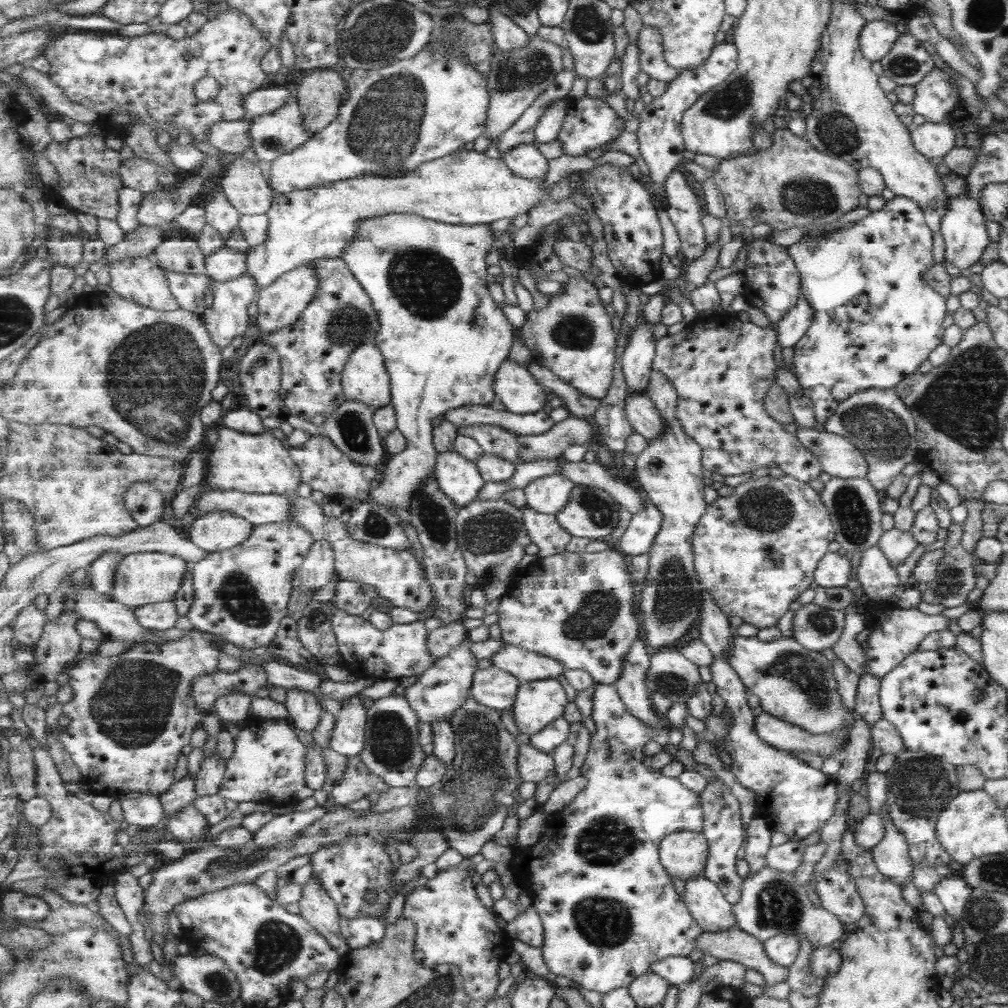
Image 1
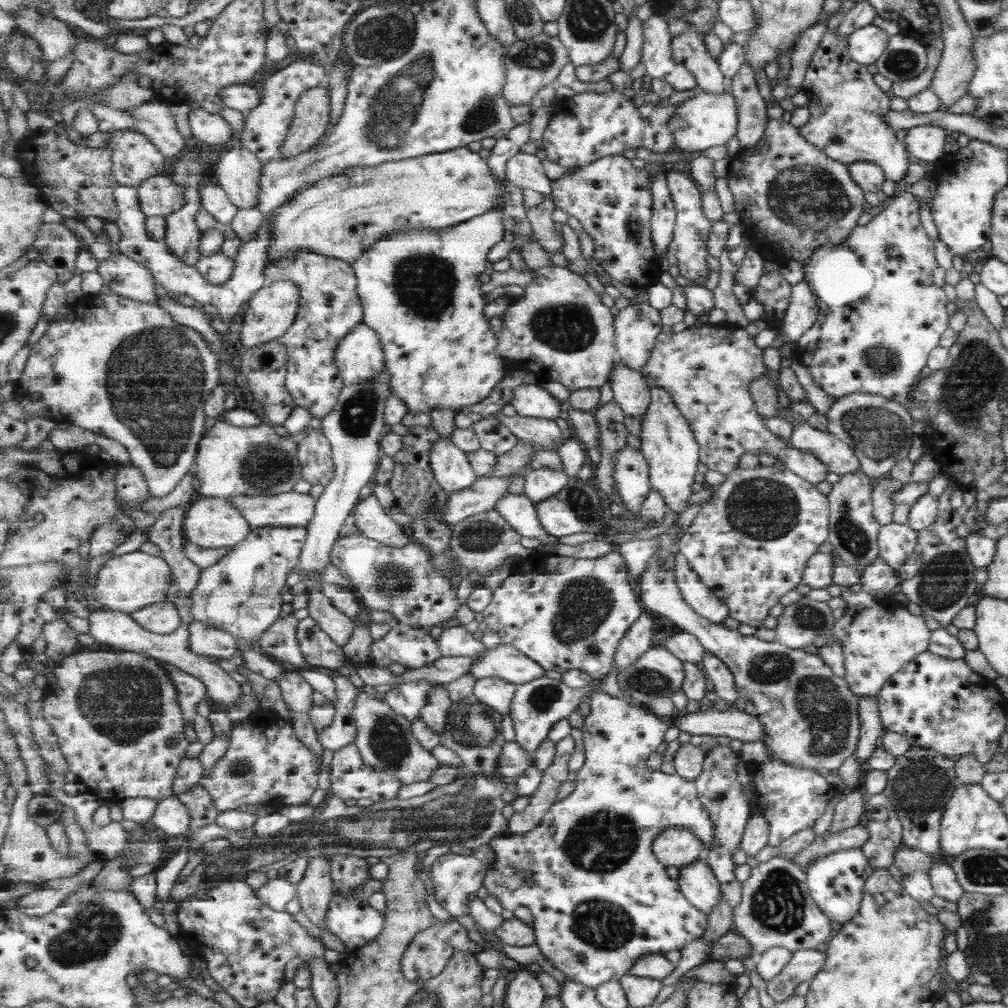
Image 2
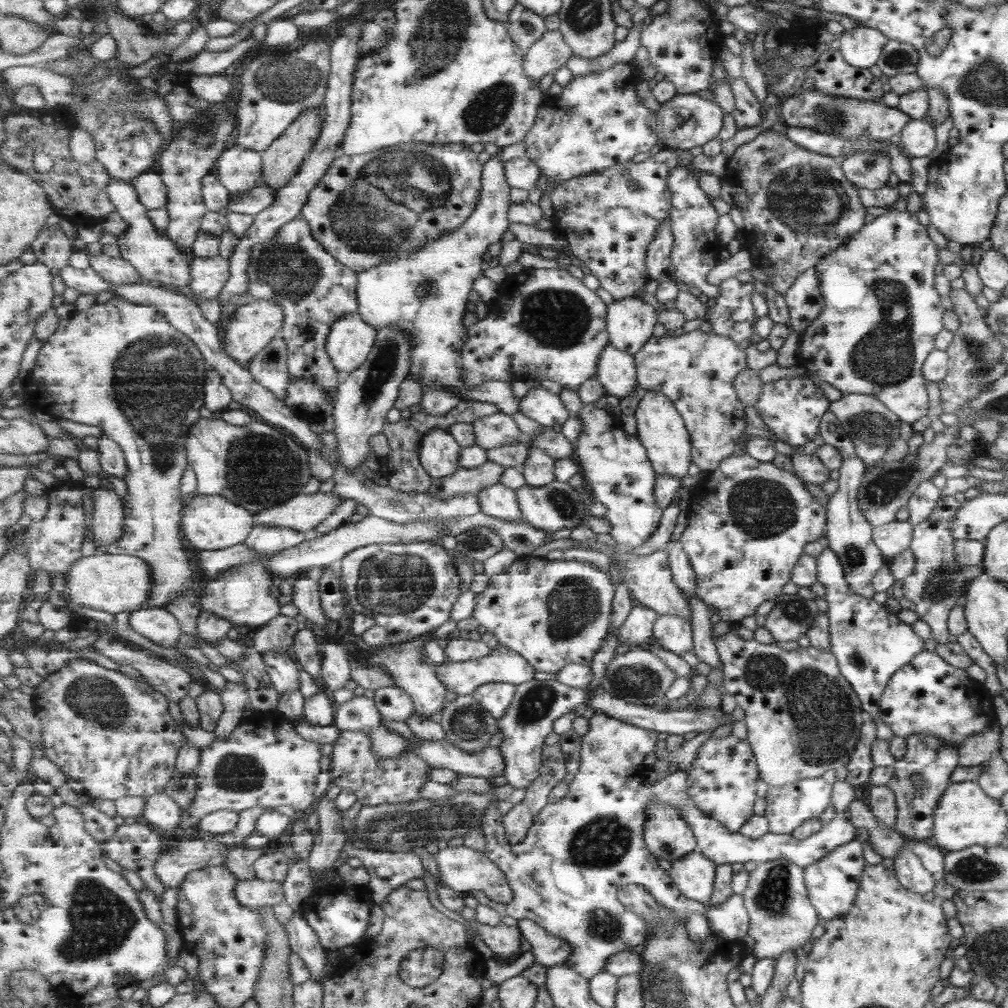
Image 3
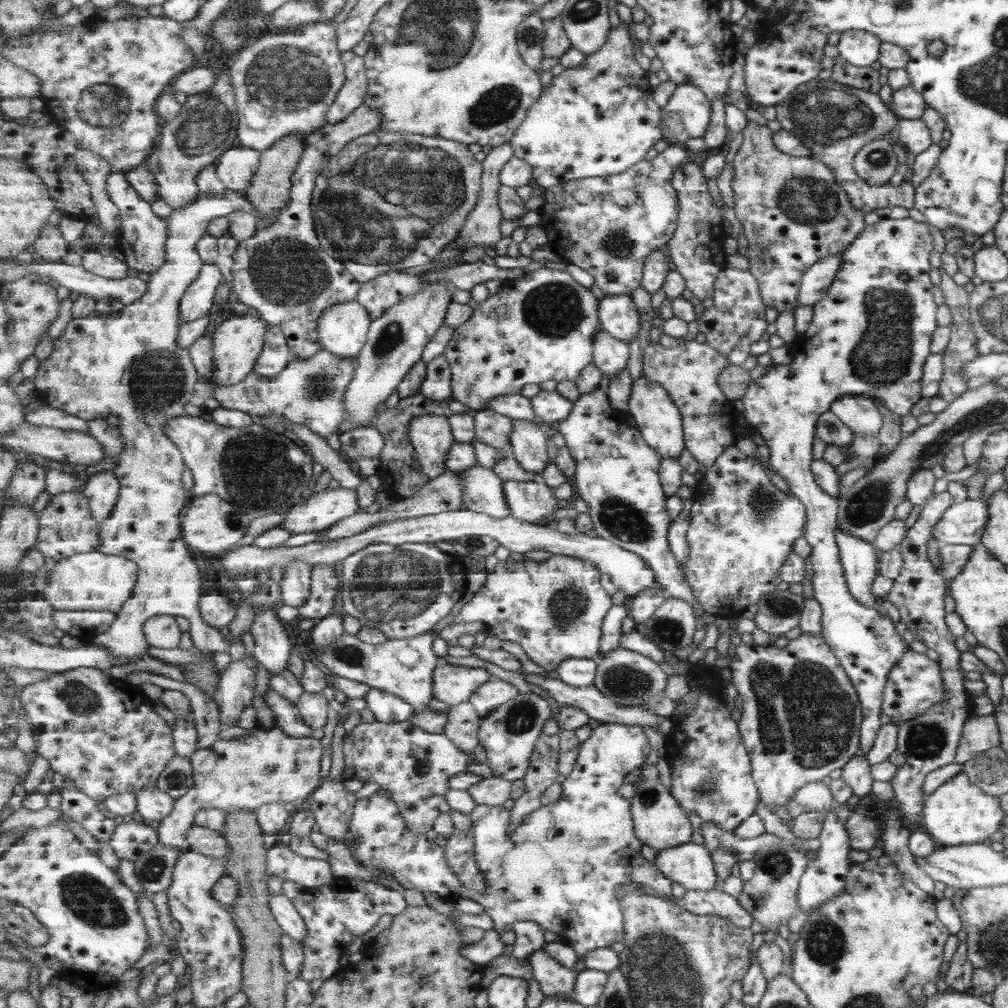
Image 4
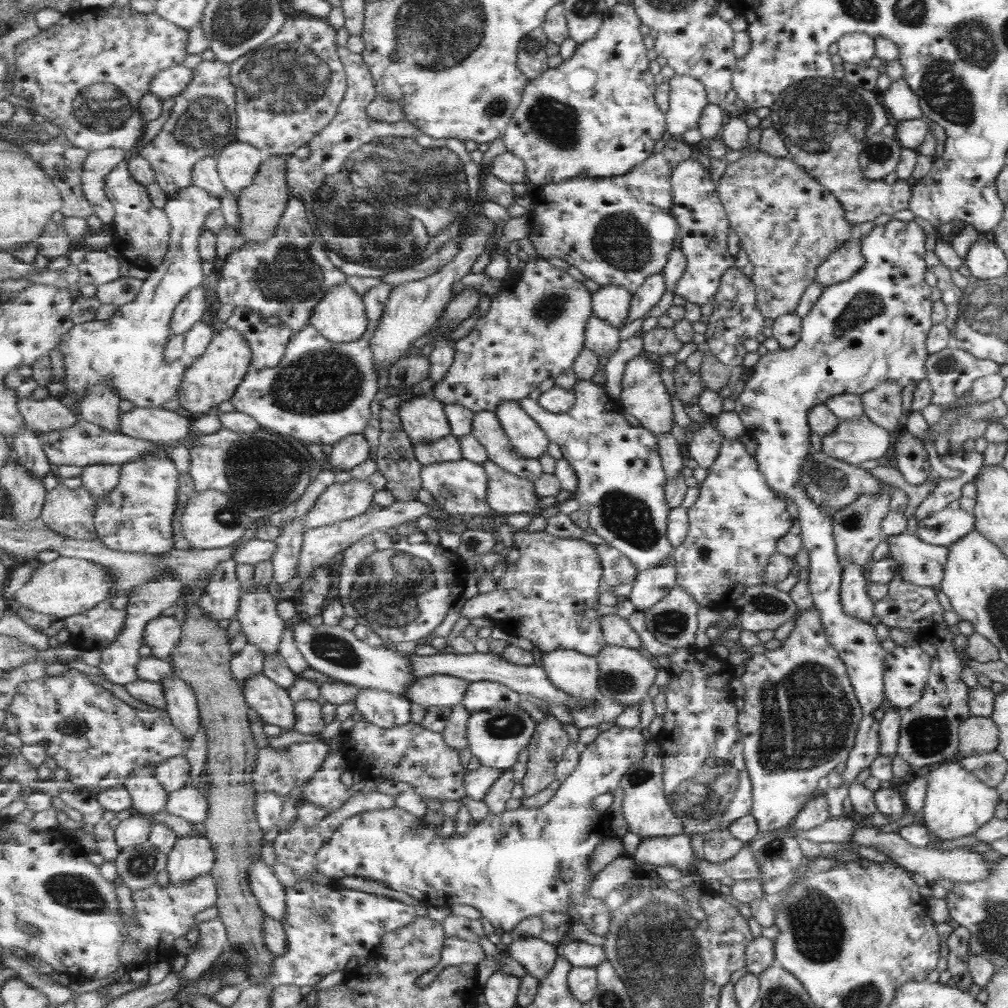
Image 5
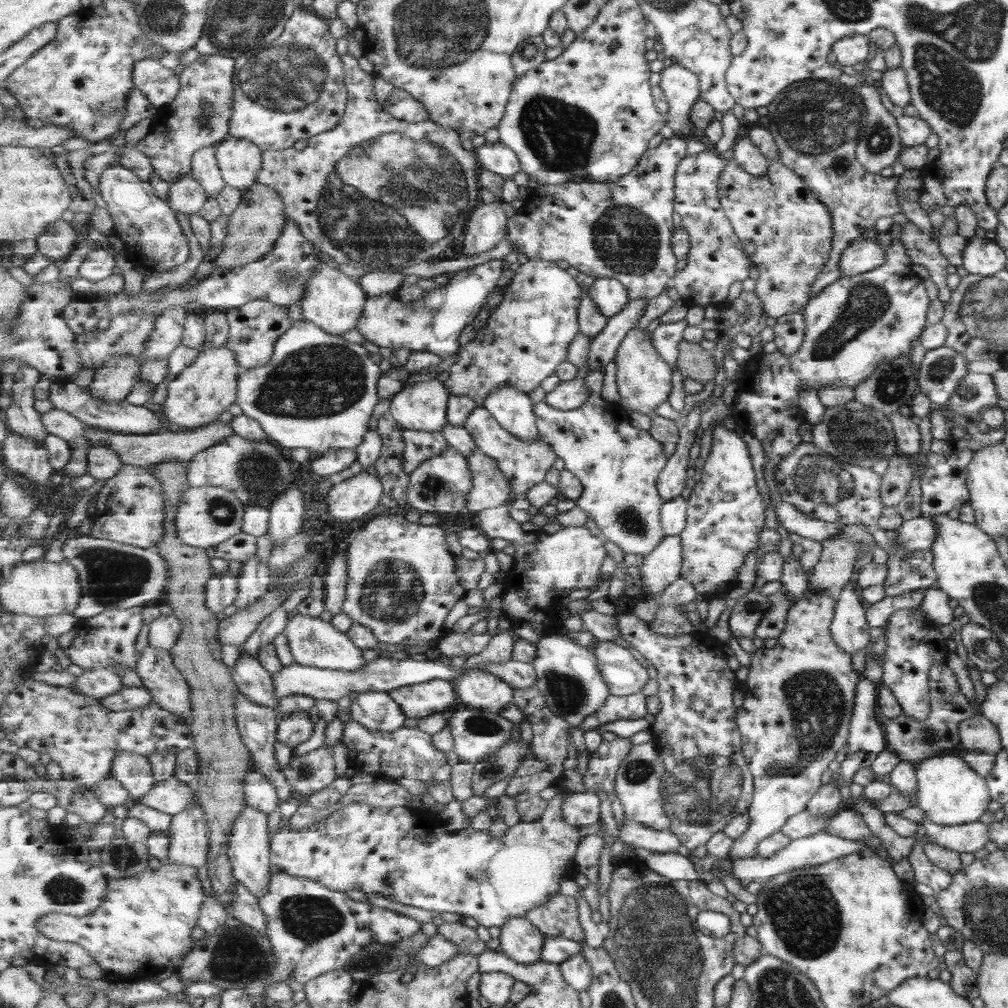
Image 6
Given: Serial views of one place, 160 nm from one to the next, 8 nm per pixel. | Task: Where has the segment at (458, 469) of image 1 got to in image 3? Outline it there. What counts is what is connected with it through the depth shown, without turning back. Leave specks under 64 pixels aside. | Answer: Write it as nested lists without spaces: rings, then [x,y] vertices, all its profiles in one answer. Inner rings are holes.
[[[433,428],[421,442],[421,463],[434,479],[445,478],[461,468],[462,450],[449,431]]]

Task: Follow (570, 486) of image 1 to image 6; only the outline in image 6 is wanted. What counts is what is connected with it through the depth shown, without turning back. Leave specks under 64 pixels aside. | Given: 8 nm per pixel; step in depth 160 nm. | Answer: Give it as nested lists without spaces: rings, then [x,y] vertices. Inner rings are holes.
[[[503,386],[487,397],[485,409],[515,438],[523,442],[541,440],[541,430],[529,394],[523,394],[512,386]]]

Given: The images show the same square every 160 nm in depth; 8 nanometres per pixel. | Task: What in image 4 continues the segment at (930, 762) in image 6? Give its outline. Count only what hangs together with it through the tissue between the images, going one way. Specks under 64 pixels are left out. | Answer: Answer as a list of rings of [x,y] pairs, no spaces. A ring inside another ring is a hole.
[[[959,771],[923,798],[920,828],[941,846],[986,843],[986,839],[998,830],[1004,815],[998,797],[979,790],[965,773]]]

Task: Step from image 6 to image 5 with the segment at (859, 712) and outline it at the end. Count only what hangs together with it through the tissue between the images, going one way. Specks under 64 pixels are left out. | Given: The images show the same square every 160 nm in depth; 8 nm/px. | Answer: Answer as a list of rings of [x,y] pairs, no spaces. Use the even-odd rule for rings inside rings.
[[[891,219],[885,224],[874,225],[871,231],[865,236],[860,238],[860,251],[864,258],[864,263],[859,270],[855,274],[852,274],[847,280],[836,282],[831,284],[831,286],[826,286],[820,295],[818,296],[818,300],[814,302],[813,308],[809,313],[805,314],[803,318],[800,318],[800,335],[799,340],[791,347],[786,350],[782,350],[781,348],[776,351],[766,351],[765,354],[762,355],[760,361],[751,368],[753,370],[752,377],[746,382],[744,386],[743,392],[736,398],[735,400],[735,411],[739,414],[741,421],[745,424],[747,428],[748,435],[755,439],[758,442],[758,448],[756,450],[756,459],[759,462],[760,470],[763,473],[763,478],[766,479],[766,482],[769,484],[771,490],[774,491],[775,494],[779,495],[779,498],[783,498],[785,501],[790,500],[788,504],[792,504],[795,509],[796,514],[796,523],[797,527],[799,527],[799,536],[802,542],[802,548],[807,550],[808,554],[808,567],[809,573],[806,579],[806,585],[808,591],[810,592],[812,603],[815,609],[820,612],[820,618],[822,621],[822,625],[824,626],[824,630],[826,633],[827,642],[831,643],[831,646],[834,646],[834,649],[837,651],[839,659],[841,663],[843,663],[844,668],[846,669],[847,676],[849,677],[850,683],[852,684],[852,689],[854,690],[854,695],[856,696],[857,702],[860,704],[860,722],[858,724],[858,728],[856,730],[856,735],[854,736],[854,745],[851,747],[849,751],[848,757],[846,758],[845,768],[840,772],[840,778],[842,783],[838,786],[838,788],[828,788],[825,793],[823,793],[824,799],[827,801],[828,811],[830,814],[830,818],[835,818],[839,816],[843,816],[843,808],[841,807],[841,801],[845,800],[848,797],[847,790],[848,786],[857,778],[857,774],[861,772],[861,770],[865,770],[870,764],[872,760],[875,760],[875,757],[878,755],[879,749],[879,739],[878,739],[878,721],[873,718],[871,712],[873,710],[877,710],[881,702],[883,702],[884,692],[882,691],[882,674],[883,669],[885,668],[885,651],[881,649],[881,645],[879,645],[879,639],[877,640],[877,636],[875,635],[875,629],[873,626],[869,625],[868,622],[863,622],[854,616],[849,616],[844,613],[842,609],[840,598],[839,598],[839,585],[840,585],[840,574],[842,571],[842,565],[840,564],[840,559],[835,554],[835,545],[832,537],[832,516],[827,515],[827,513],[823,513],[822,506],[819,506],[818,503],[813,502],[803,490],[803,487],[800,485],[799,477],[800,477],[800,468],[807,462],[807,452],[809,452],[809,428],[807,428],[807,422],[805,422],[805,418],[807,418],[810,413],[811,408],[813,406],[817,406],[819,404],[823,404],[827,400],[827,398],[831,396],[837,396],[837,394],[855,394],[861,395],[869,390],[873,390],[877,386],[877,384],[881,384],[881,382],[895,382],[895,386],[900,389],[905,389],[909,386],[909,384],[913,384],[914,386],[920,380],[925,379],[925,369],[924,369],[924,360],[928,356],[925,348],[925,339],[932,325],[930,314],[931,314],[931,300],[929,299],[930,287],[923,281],[923,272],[926,271],[925,261],[924,261],[924,240],[925,233],[919,225],[917,225],[913,220],[912,221],[901,221],[897,219]]]

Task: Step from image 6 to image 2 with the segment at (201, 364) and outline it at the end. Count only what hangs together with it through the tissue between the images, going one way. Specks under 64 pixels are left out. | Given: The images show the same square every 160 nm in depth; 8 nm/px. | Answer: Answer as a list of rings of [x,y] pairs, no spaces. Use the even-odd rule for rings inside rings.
[[[277,280],[258,290],[244,310],[240,342],[245,350],[281,338],[294,324],[300,309],[301,293],[290,280]]]

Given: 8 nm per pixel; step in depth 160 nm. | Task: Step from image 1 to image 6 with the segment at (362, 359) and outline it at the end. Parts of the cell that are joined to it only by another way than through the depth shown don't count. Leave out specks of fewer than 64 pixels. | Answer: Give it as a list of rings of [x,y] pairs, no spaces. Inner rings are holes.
[[[323,263],[307,282],[306,290],[308,292],[303,295],[300,308],[303,318],[307,321],[314,322],[323,330],[336,335],[345,334],[357,328],[369,296],[356,278],[347,276],[338,268]]]

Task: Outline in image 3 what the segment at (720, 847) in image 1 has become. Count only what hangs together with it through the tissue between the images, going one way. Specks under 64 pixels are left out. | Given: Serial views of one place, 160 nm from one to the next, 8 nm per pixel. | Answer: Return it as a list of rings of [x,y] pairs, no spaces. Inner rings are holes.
[[[728,735],[711,737],[700,746],[692,767],[686,772],[689,776],[687,792],[697,806],[711,818],[718,819],[729,830],[740,832],[753,814],[757,802],[757,778],[760,778],[758,760],[746,739]],[[733,894],[727,902],[719,906],[711,906],[709,903],[706,906],[709,909],[709,925],[718,937],[740,941],[749,934],[751,920],[741,895]]]

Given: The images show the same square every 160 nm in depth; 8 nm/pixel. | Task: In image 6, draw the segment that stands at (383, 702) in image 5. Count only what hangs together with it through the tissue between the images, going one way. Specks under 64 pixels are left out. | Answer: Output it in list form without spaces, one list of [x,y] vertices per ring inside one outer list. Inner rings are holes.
[[[373,690],[358,693],[349,708],[352,719],[369,730],[393,732],[405,726],[406,714],[388,692]]]

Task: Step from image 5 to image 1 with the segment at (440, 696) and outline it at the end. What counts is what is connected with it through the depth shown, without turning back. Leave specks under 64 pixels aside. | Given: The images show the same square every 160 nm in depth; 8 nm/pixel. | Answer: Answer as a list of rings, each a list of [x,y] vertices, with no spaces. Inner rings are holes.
[[[507,644],[492,656],[492,665],[514,674],[520,681],[555,679],[567,669],[544,653],[531,652],[523,647]]]

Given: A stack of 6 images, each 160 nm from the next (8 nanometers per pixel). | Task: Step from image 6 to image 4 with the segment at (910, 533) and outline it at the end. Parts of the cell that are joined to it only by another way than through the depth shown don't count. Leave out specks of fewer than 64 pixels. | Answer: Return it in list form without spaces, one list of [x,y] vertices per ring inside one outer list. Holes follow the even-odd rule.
[[[965,499],[953,503],[933,526],[931,536],[942,544],[975,546],[979,543],[987,524],[987,507],[984,501]]]

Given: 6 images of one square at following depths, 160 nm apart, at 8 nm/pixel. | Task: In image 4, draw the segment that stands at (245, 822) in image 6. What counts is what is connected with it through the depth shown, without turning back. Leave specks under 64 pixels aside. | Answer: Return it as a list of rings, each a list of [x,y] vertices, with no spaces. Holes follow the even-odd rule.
[[[270,894],[271,912],[274,914],[277,923],[282,927],[287,936],[291,936],[297,943],[305,945],[305,940],[309,936],[307,925],[301,917],[301,913],[297,911],[295,904],[283,894],[275,896]]]

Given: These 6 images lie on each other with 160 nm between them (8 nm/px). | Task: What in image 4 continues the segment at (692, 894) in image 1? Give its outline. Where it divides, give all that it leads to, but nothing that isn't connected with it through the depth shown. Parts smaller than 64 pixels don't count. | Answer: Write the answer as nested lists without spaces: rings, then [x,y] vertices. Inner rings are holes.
[[[688,842],[659,851],[655,859],[671,881],[689,890],[714,890],[721,887],[711,851],[704,845]]]

